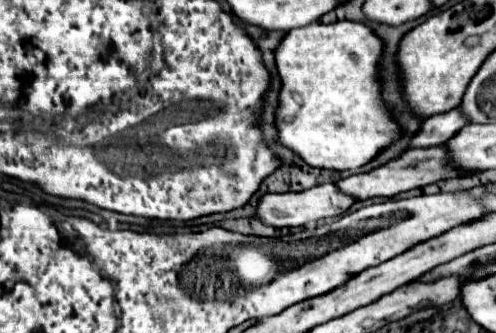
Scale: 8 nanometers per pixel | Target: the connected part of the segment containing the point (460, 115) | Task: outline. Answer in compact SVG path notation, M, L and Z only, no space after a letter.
M451 109L441 115L433 115L425 119L421 131L411 139L411 147L433 147L443 145L445 139L451 139L457 135L465 125L469 125L471 119L463 109Z

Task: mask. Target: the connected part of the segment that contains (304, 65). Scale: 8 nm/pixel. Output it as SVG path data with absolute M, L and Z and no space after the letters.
M337 21L337 23L311 23L307 27L299 27L299 29L291 29L279 43L279 49L275 51L275 61L277 61L277 69L279 69L279 77L283 81L281 87L281 105L277 109L277 135L279 141L285 143L289 149L293 149L299 157L305 159L305 163L309 163L311 167L321 167L321 169L335 169L335 171L347 171L347 169L359 169L367 163L371 163L377 153L381 153L383 149L387 149L391 143L395 143L397 139L401 139L401 125L395 121L393 109L381 99L381 85L379 85L379 59L383 55L383 39L369 29L367 25L359 23L359 21Z

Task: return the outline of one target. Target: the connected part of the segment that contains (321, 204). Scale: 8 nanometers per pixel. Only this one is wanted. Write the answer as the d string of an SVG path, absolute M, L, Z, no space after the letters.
M331 183L331 185L317 185L317 187L311 187L301 193L283 193L283 195L267 193L261 197L257 211L259 211L259 219L273 227L311 227L321 219L339 217L339 215L347 213L355 201L359 201L359 199L343 193L337 185Z

